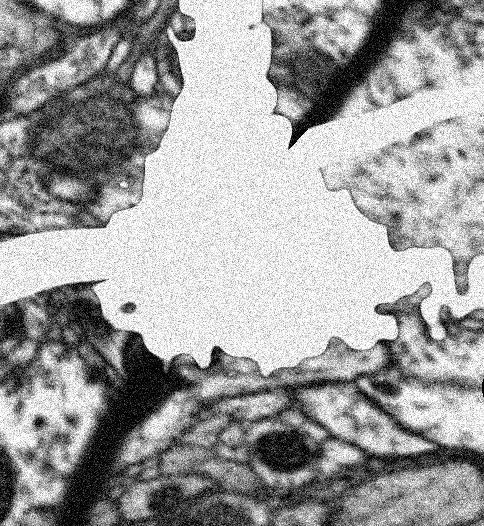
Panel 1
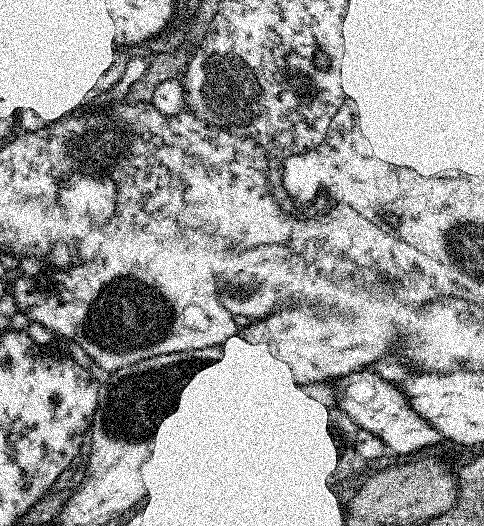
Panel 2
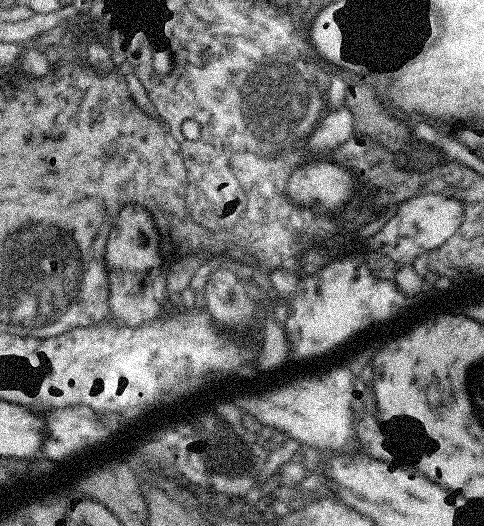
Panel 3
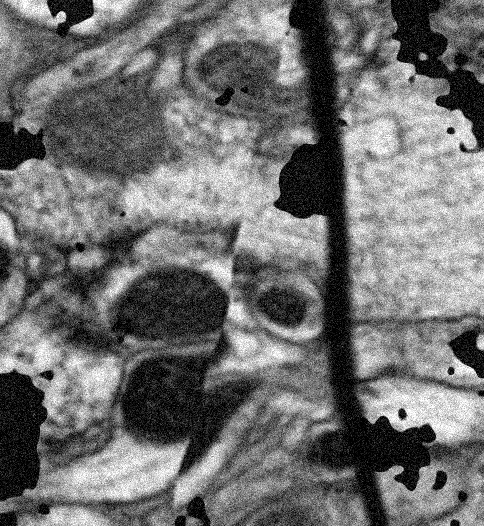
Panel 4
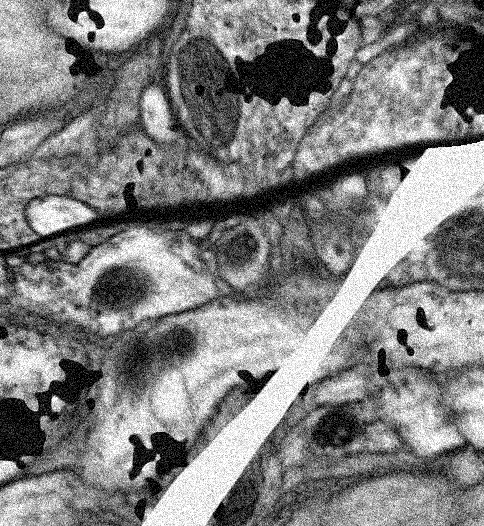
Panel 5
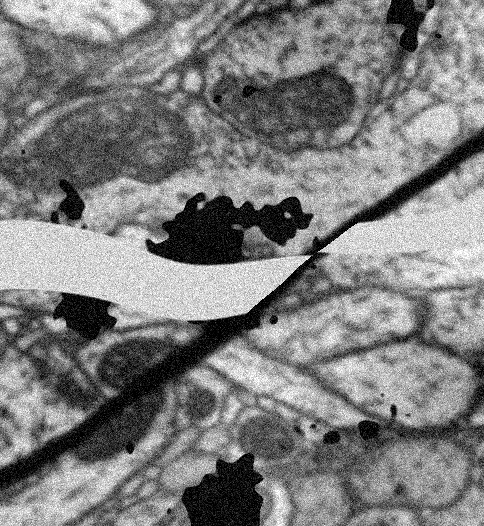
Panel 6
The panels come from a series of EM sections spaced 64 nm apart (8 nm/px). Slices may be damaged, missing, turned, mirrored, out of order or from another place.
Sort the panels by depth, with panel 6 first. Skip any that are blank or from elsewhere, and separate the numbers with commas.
6, 4, 1, 2, 5, 3

